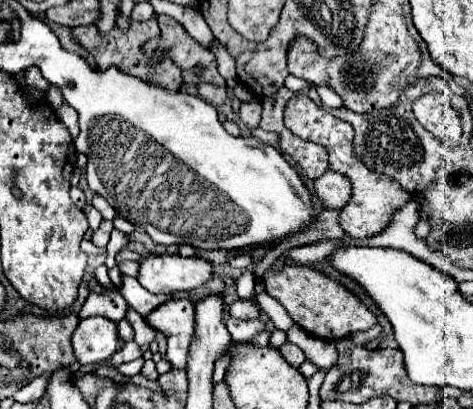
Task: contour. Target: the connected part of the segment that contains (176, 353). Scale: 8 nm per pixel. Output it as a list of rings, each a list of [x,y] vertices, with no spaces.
[[[169,299],[143,317],[167,339],[167,361],[173,369],[187,369],[187,353],[195,335],[195,307],[187,299]]]

